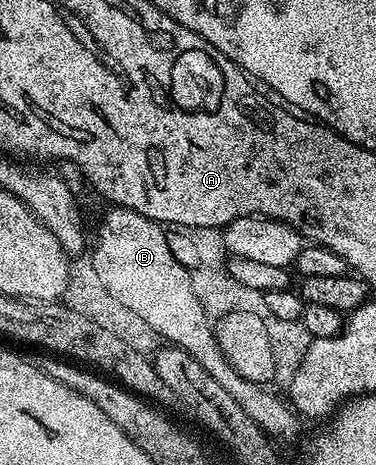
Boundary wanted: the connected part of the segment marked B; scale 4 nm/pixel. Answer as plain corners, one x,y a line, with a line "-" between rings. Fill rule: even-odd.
114,205
107,209
108,211
105,213
98,229
96,243
92,251
92,260
90,260
90,266
105,290
112,298
141,317
153,334
157,336
160,334
166,339
165,342
186,350
211,375
216,383
220,383
220,386
238,402
243,411
268,436
275,440
278,438
284,441
296,438
299,418
293,408
283,398
280,400
274,394
268,392
265,386
246,381
233,369
222,353
219,338
216,333
213,333
210,325
212,323
211,318
205,313
194,293
191,270
182,266
178,259
175,259
170,246
168,246
167,230
161,224
154,222
152,218
143,217
142,214
134,212
129,207

